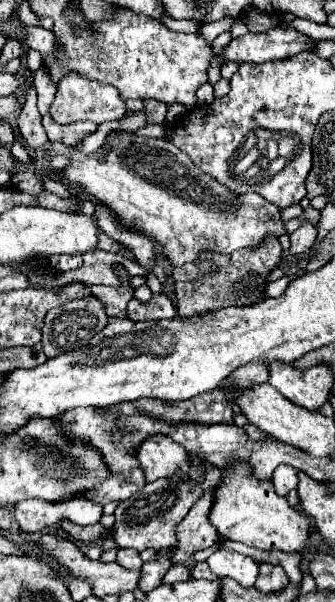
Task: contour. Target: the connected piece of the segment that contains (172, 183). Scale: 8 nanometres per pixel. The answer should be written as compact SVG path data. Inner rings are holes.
M112 130L102 148L92 154L80 152L80 144L68 146L64 142L48 142L42 152L46 158L66 156L68 164L58 172L62 182L98 198L122 224L152 236L162 246L162 254L172 268L194 262L208 252L228 256L236 250L262 244L266 236L280 238L286 234L278 206L254 192L230 192L164 138ZM104 150L108 150L106 160L100 160L98 156Z

